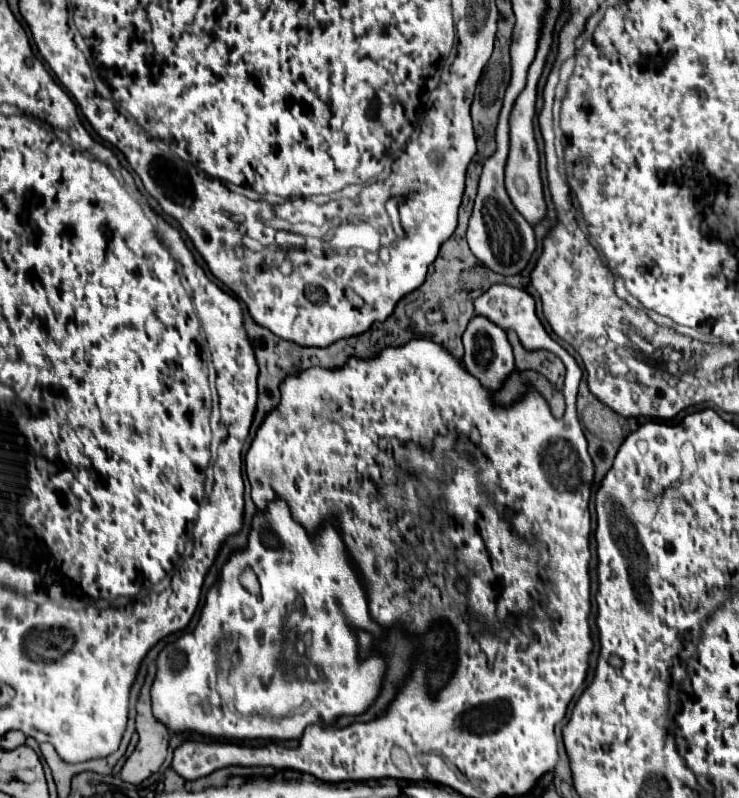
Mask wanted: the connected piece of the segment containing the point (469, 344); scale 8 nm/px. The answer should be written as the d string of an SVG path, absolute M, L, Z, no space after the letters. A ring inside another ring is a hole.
M475 315L463 333L463 345L465 345L463 363L465 363L467 371L473 377L477 377L487 389L497 391L501 387L501 383L505 381L505 377L513 371L513 351L507 341L507 333L493 321L487 321L487 317Z

